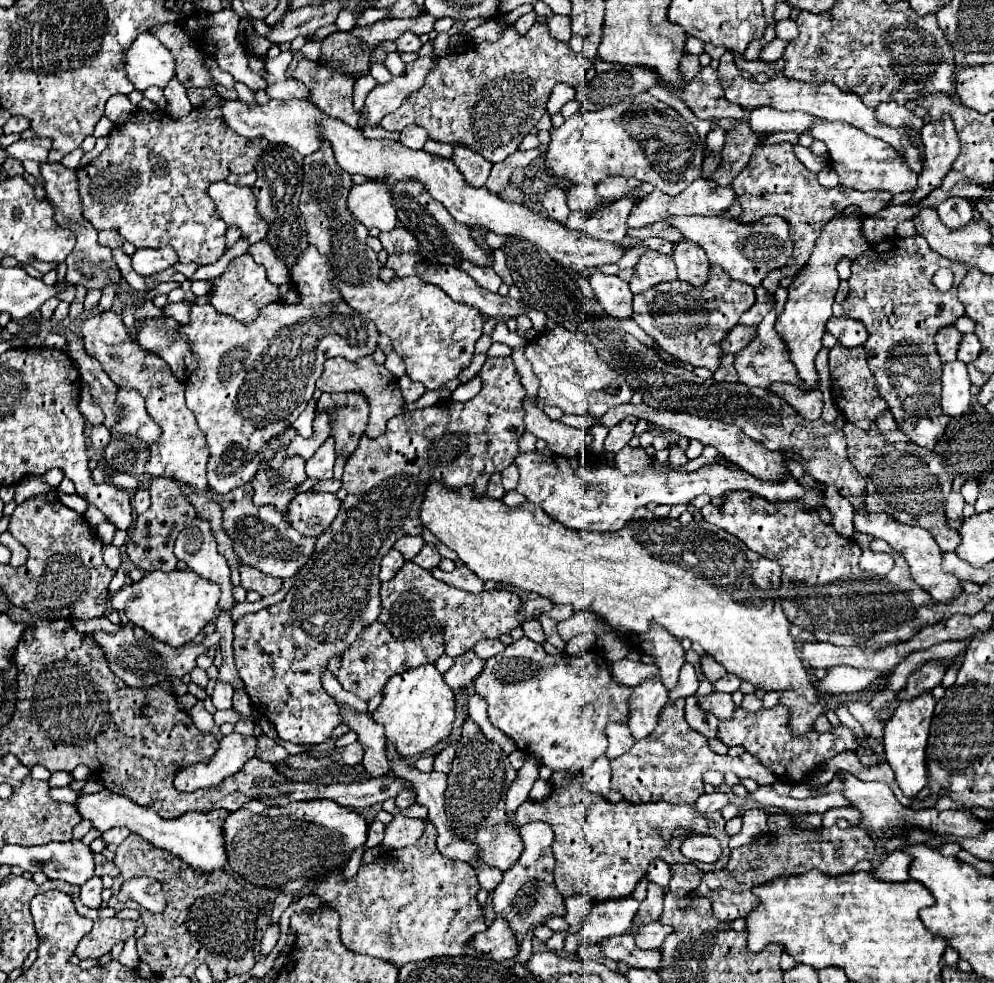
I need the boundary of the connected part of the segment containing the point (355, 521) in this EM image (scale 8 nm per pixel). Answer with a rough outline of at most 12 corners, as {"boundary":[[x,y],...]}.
{"boundary":[[511,357],[363,435],[339,515],[233,657],[281,739],[341,723],[321,675],[381,611],[429,481],[475,497],[525,433]]}

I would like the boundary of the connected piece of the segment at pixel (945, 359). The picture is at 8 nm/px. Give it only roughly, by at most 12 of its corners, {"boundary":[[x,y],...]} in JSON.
{"boundary":[[955,325],[935,335],[941,363],[957,359],[963,333]]}

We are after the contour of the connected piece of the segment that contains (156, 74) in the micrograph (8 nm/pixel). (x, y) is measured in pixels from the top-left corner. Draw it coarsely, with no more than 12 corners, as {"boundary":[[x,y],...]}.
{"boundary":[[151,33],[125,51],[125,71],[137,91],[165,87],[175,61]]}

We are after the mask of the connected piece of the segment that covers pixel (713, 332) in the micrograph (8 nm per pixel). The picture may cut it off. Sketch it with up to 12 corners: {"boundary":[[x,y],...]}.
{"boundary":[[713,267],[705,287],[659,283],[635,323],[693,367],[719,367],[719,341],[755,303]]}

